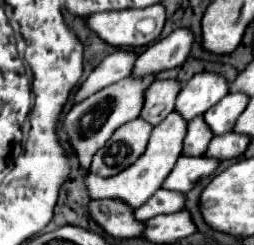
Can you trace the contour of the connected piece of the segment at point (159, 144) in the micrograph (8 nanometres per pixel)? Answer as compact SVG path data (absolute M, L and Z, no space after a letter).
M171 112L161 124L157 124L153 128L147 150L143 152L143 156L135 164L131 164L129 168L125 168L123 172L119 172L117 176L111 176L111 178L101 178L101 176L95 176L95 174L85 176L89 198L91 200L113 198L113 200L125 202L131 208L143 206L155 194L155 190L161 188L163 180L167 178L171 168L175 166L175 160L181 156L185 134L187 134L187 122L177 112Z

